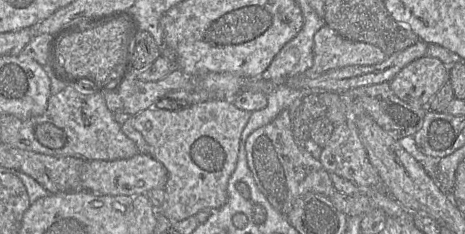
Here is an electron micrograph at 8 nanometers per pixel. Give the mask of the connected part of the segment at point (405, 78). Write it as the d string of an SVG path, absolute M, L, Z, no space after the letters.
M425 55L403 67L390 81L390 87L393 93L405 103L412 106L428 106L447 81L449 81L449 67L439 59Z

